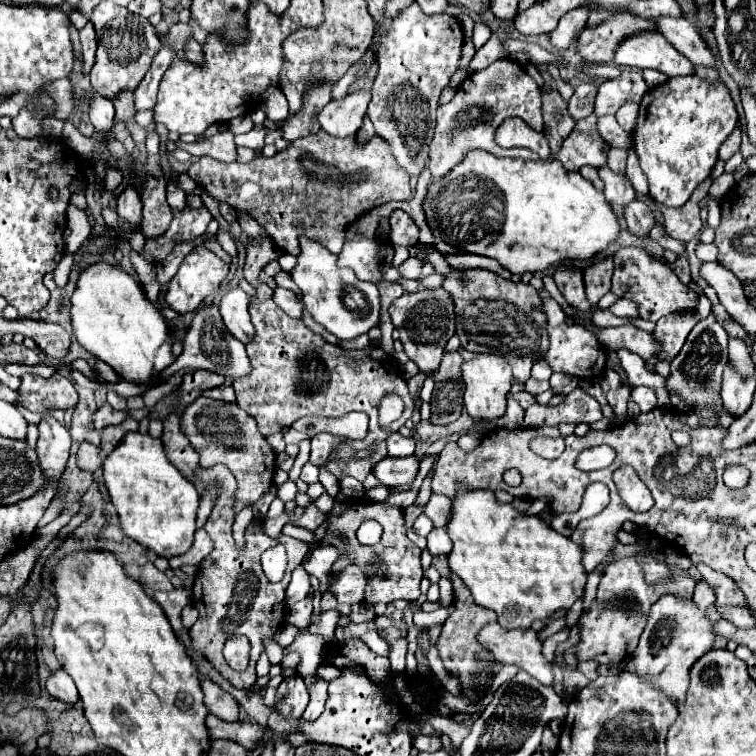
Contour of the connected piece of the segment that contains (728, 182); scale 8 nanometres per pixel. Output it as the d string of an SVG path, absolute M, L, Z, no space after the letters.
M720 175L718 179L714 179L714 183L710 185L710 191L708 191L708 197L714 197L714 199L720 199L730 187L734 185L734 177L732 175Z

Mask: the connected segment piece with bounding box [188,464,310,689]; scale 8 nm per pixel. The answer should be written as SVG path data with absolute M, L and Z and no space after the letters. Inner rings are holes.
M217 464L211 469L196 469L194 484L198 492L201 492L205 484L215 484L222 488L222 495L218 499L218 505L214 507L214 513L208 517L204 529L214 541L214 551L210 557L206 557L200 563L194 587L192 587L192 603L200 611L198 621L190 627L188 635L192 641L192 647L200 651L214 667L220 671L220 675L230 681L236 689L252 689L256 685L256 661L260 653L264 651L264 639L274 639L278 629L284 623L284 605L278 605L285 600L286 587L290 583L292 571L304 561L310 547L304 541L286 537L286 539L272 539L262 532L260 519L252 520L246 527L246 547L240 551L232 539L232 523L234 523L234 491L236 491L236 480L231 471L224 464ZM278 543L286 545L288 553L288 569L282 581L272 583L264 577L264 571L260 567L260 555ZM244 635L250 641L250 663L246 671L234 671L224 655L224 643L234 637Z

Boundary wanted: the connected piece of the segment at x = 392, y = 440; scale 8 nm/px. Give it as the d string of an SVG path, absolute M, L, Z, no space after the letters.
M392 433L388 437L388 455L390 457L410 457L410 455L414 455L414 439L402 437L400 433Z

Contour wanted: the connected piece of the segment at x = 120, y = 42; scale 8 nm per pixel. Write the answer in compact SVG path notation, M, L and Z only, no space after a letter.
M102 1L94 9L90 21L98 29L98 39L100 39L96 51L96 63L90 71L92 89L108 99L112 99L122 89L130 89L130 91L136 89L138 81L142 81L142 77L150 69L150 61L154 53L158 53L160 39L156 29L150 25L148 19L134 15L128 9L118 7L110 1Z

